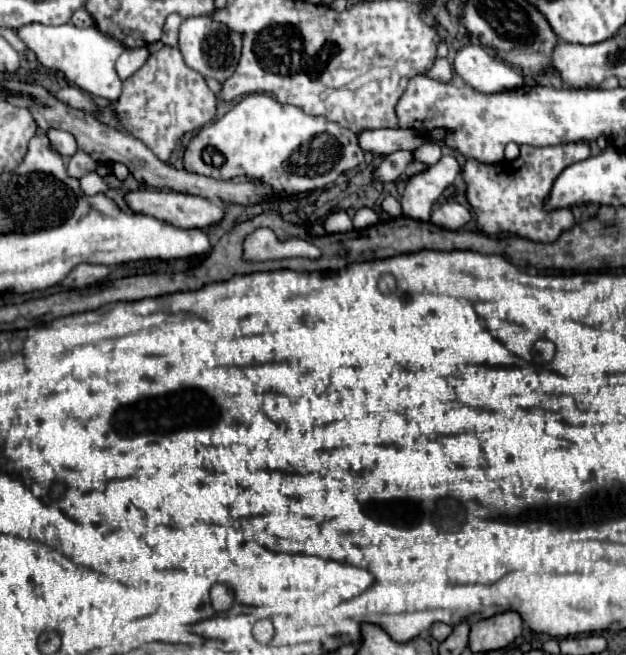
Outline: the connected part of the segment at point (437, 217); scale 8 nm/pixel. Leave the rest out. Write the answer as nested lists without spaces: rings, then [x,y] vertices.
[[[446,202],[438,208],[434,208],[430,220],[436,226],[442,226],[446,230],[460,230],[470,220],[470,212],[464,206],[460,206],[458,202]]]

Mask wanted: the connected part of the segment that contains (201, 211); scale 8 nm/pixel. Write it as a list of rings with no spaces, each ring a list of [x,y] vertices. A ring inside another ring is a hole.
[[[140,188],[136,192],[128,192],[124,196],[124,202],[128,208],[136,214],[146,214],[154,216],[162,222],[168,222],[176,228],[208,228],[210,224],[216,224],[224,216],[224,206],[202,198],[202,196],[192,196],[192,194],[182,194],[182,192],[172,192],[172,190],[156,190],[156,188]]]

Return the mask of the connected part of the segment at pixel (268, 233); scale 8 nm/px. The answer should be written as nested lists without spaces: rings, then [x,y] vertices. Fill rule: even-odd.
[[[258,228],[244,240],[244,260],[264,262],[264,260],[296,258],[296,256],[318,260],[322,256],[322,250],[314,246],[310,240],[302,240],[298,236],[280,240],[270,228]]]

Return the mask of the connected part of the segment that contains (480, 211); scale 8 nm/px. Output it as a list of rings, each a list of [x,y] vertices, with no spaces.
[[[568,142],[548,148],[520,146],[520,156],[512,162],[502,160],[496,164],[482,164],[474,158],[466,158],[462,178],[466,182],[466,198],[476,214],[478,230],[484,234],[496,234],[496,230],[502,230],[532,242],[554,242],[562,230],[574,226],[574,216],[570,208],[546,210],[544,204],[560,172],[588,156],[588,142]]]

